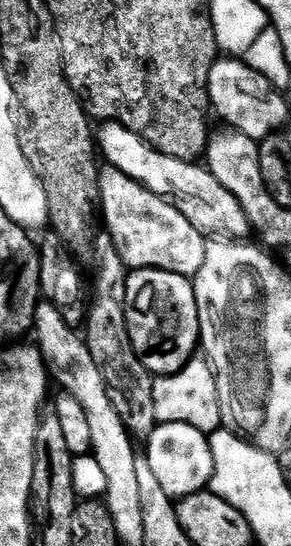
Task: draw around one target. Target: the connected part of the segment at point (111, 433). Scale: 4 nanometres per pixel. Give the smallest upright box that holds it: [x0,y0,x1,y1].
[34,302,129,442]

